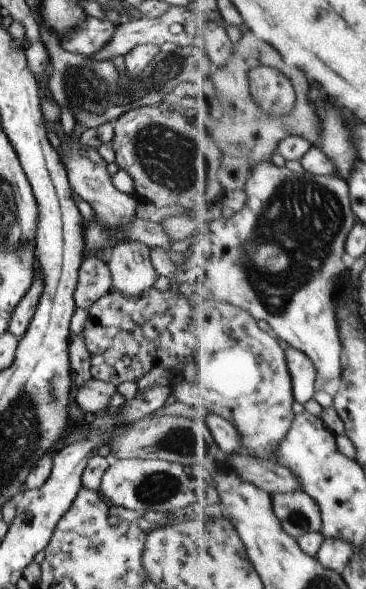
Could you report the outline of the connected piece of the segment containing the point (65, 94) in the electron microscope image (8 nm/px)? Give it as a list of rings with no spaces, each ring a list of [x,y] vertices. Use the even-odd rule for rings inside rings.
[[[39,18],[38,31],[49,55],[51,69],[47,79],[49,95],[58,106],[70,111],[75,123],[82,129],[112,121],[118,113],[126,110],[156,105],[159,100],[155,95],[162,90],[170,92],[175,83],[207,82],[215,69],[206,48],[199,50],[195,44],[184,48],[164,48],[137,75],[135,82],[128,85],[127,71],[118,73],[112,60],[96,61],[94,58],[66,51],[59,44],[56,34],[44,28]]]

